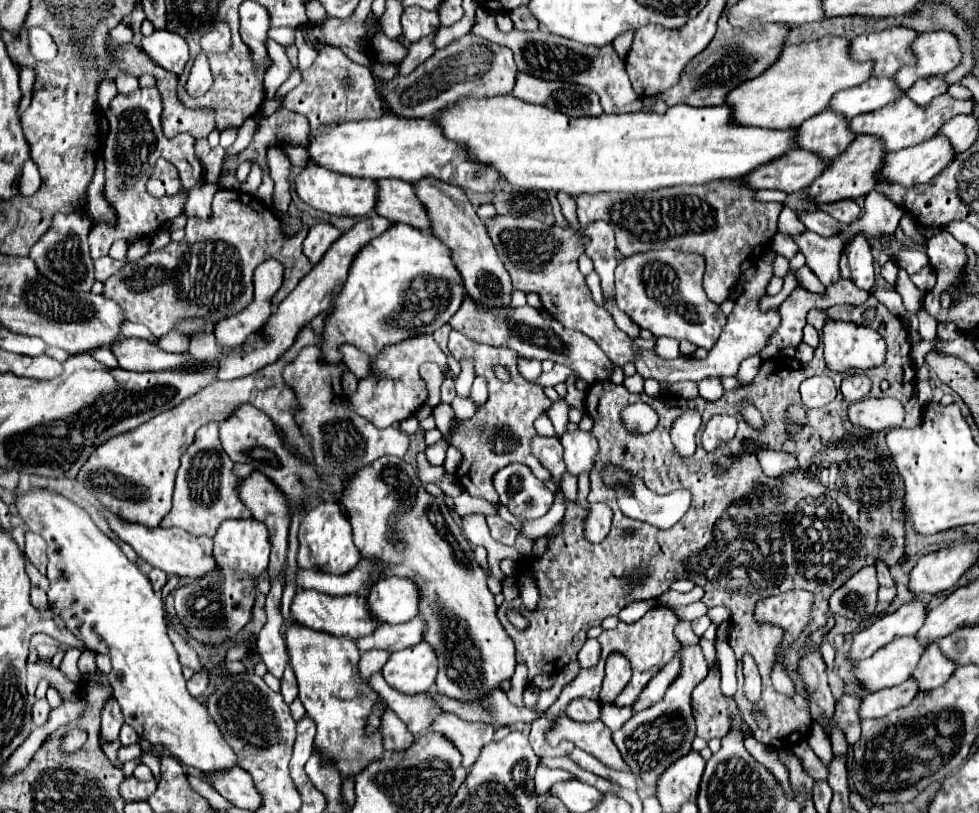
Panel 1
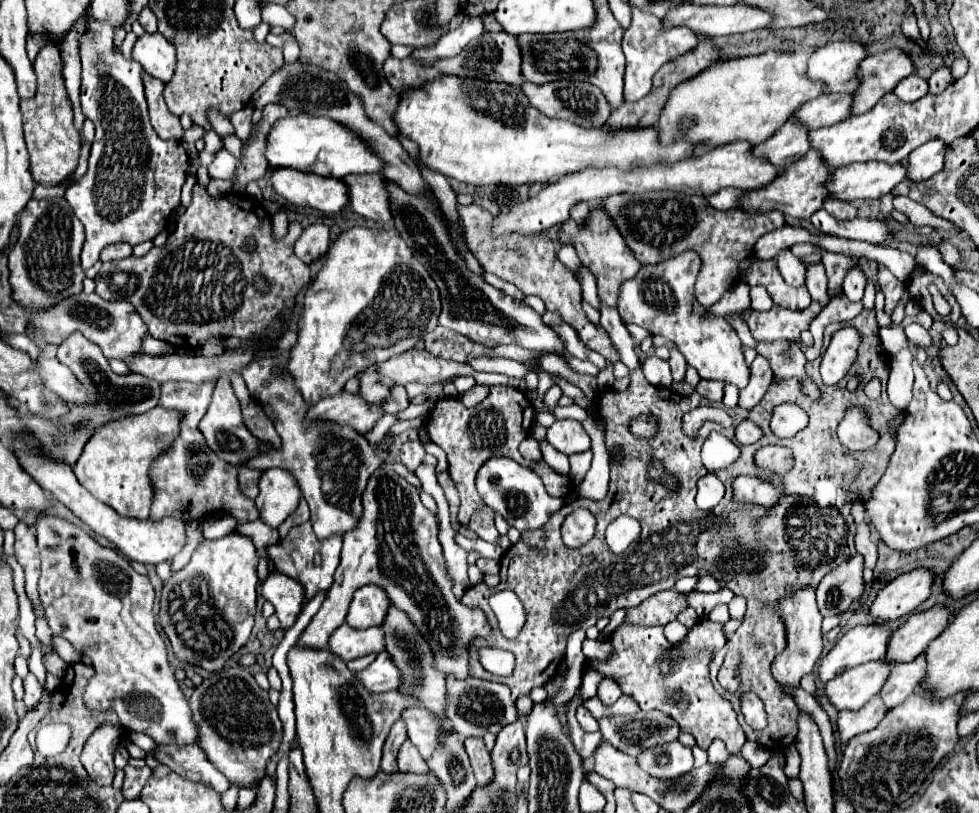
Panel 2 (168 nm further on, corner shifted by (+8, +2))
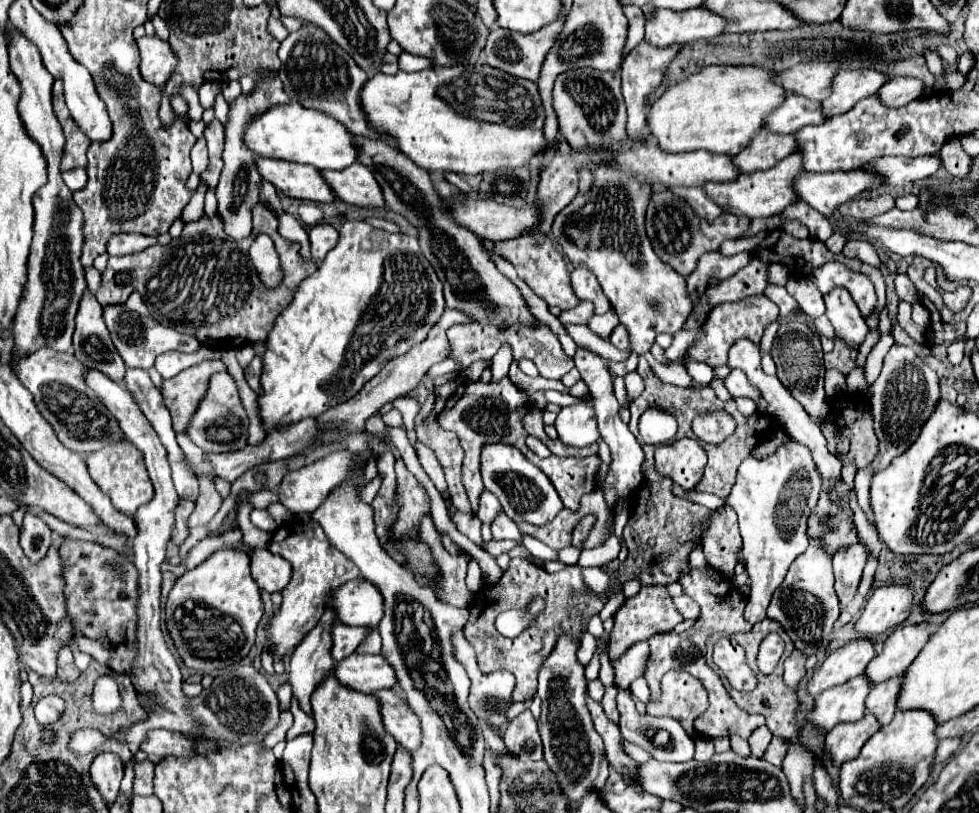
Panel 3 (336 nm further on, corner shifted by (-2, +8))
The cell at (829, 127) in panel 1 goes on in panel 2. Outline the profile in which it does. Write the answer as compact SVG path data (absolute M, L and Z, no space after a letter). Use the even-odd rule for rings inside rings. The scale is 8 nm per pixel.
M789 119L781 129L777 129L777 133L773 133L767 141L759 143L753 153L785 169L789 163L803 157L809 149L809 129L803 123L799 125L799 121Z

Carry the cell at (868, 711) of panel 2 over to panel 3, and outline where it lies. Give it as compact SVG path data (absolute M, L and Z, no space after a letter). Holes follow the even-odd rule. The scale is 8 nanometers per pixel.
M869 713L863 719L859 719L857 723L841 723L833 731L827 733L823 751L831 757L831 763L835 763L835 765L851 761L859 755L865 741L875 731L879 731L879 727L881 725L877 725L873 715L869 715Z

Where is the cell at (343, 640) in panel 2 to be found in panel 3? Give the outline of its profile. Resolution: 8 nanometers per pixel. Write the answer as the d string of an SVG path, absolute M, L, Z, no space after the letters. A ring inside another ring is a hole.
M335 621L333 627L331 627L331 639L333 639L333 645L331 645L331 657L335 661L341 661L345 657L349 657L357 645L361 643L361 639L365 639L365 627L349 627L345 623L339 623Z

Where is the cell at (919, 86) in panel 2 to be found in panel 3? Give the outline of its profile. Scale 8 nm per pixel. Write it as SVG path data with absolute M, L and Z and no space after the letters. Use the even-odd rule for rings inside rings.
M893 77L879 91L877 97L885 107L903 107L921 97L923 81L913 77Z

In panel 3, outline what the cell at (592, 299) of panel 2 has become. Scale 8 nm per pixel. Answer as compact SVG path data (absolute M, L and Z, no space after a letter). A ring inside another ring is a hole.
M610 308L604 315L591 318L588 327L595 334L603 339L608 339L614 328L620 324L620 320L613 308Z

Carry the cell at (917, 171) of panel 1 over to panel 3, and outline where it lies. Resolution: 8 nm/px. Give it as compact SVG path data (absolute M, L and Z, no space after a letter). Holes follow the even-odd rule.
M839 171L829 175L799 175L793 181L797 199L825 217L831 217L839 205L861 195L863 191L881 189L881 177L865 171Z

